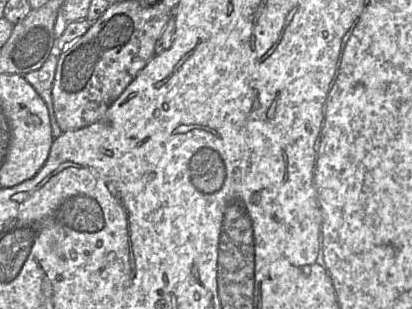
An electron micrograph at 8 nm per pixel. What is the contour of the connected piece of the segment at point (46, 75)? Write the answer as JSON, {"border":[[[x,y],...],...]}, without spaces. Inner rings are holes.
{"border":[[[53,50],[48,59],[39,69],[22,75],[46,104],[52,129],[52,136],[54,139],[63,133],[56,121],[52,101],[52,86],[61,52],[62,51]]]}

